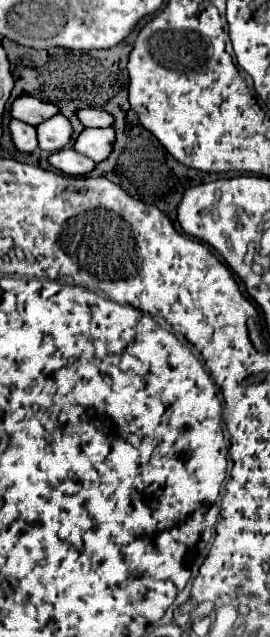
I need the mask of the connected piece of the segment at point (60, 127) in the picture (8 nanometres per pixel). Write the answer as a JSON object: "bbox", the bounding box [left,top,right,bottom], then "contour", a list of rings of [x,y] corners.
{"bbox":[35,114,71,152],"contour":[[[55,114],[53,118],[41,122],[39,126],[35,126],[37,130],[37,142],[39,142],[39,150],[43,152],[57,152],[61,150],[69,138],[71,138],[71,124],[65,116]]]}

